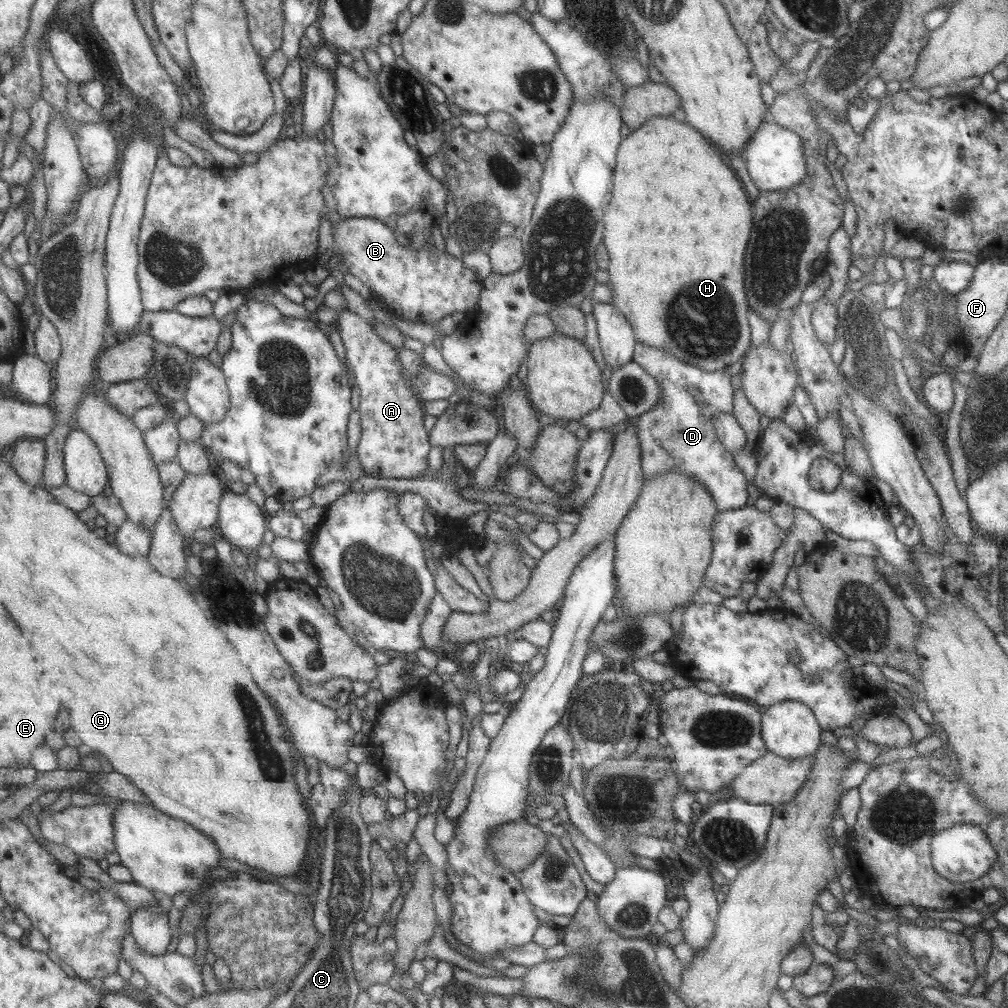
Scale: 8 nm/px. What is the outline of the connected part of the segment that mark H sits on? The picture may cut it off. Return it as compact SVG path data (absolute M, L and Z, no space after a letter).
M649 117L637 130L632 130L625 138L620 140L616 150L614 171L612 176L612 195L604 208L603 244L609 252L607 285L612 288L611 304L623 314L633 332L635 342L643 346L653 346L657 350L665 350L675 360L687 362L707 372L727 370L735 364L750 349L751 336L748 324L749 306L745 302L745 286L743 286L743 252L747 248L747 238L751 230L751 208L749 200L741 188L741 182L721 162L721 156L715 148L691 126L677 122L671 117Z

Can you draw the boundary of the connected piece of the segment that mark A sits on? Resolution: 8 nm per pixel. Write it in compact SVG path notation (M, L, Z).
M349 309L336 311L346 360L359 392L360 438L356 456L366 475L380 478L424 477L428 469L428 430L422 423L423 403L405 386L397 350L379 339L367 321Z

